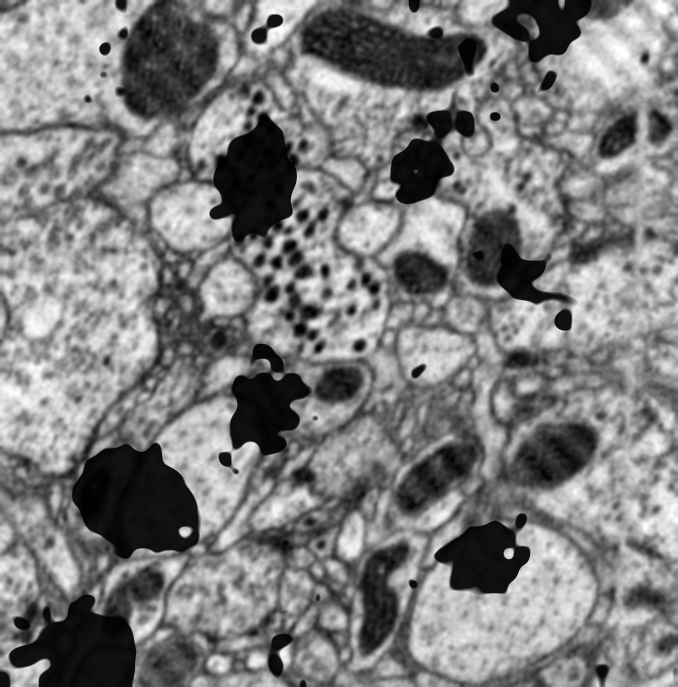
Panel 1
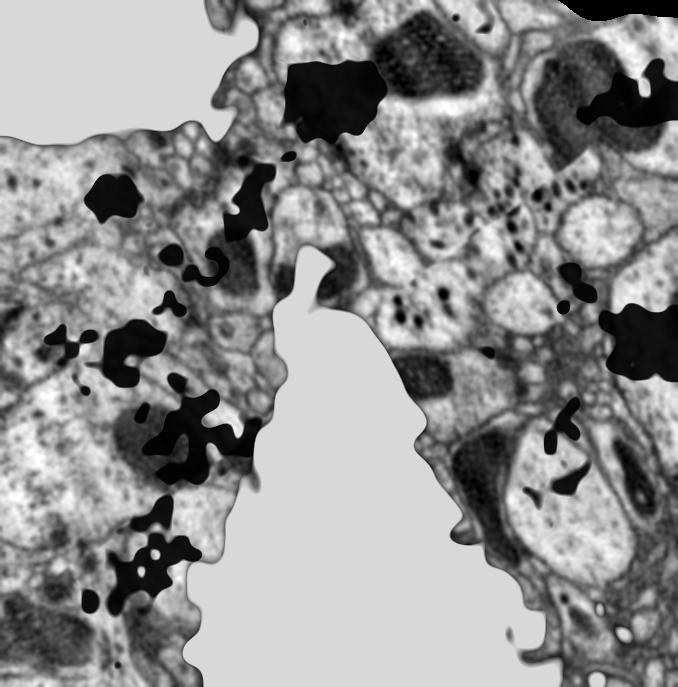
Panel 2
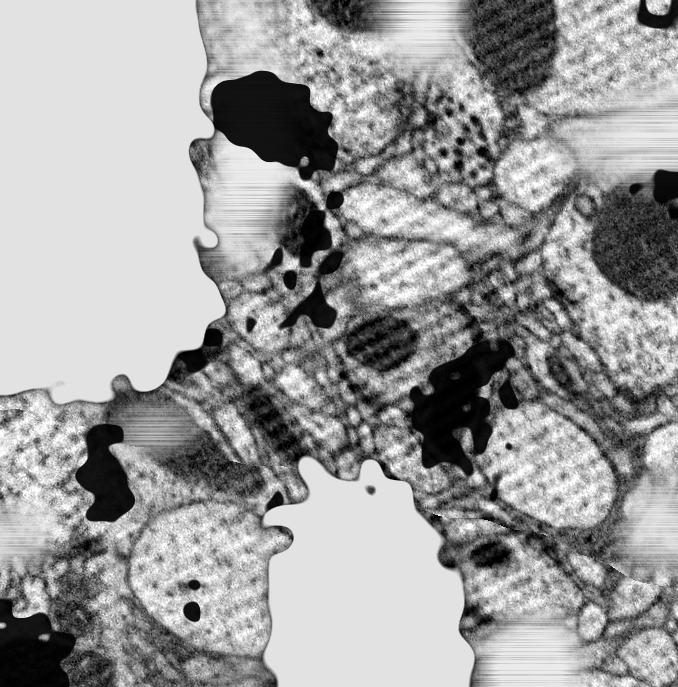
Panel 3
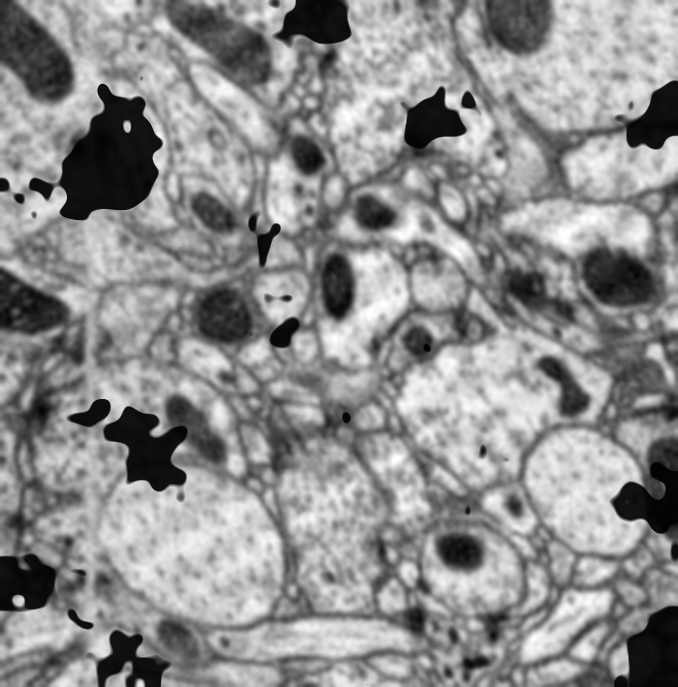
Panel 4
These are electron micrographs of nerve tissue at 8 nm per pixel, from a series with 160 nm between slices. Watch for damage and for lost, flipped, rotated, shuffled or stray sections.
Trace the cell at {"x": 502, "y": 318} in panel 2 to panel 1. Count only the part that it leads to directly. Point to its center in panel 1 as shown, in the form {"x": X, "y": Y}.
{"x": 226, "y": 290}

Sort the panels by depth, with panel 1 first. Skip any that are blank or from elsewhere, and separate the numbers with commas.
1, 2, 3, 4

